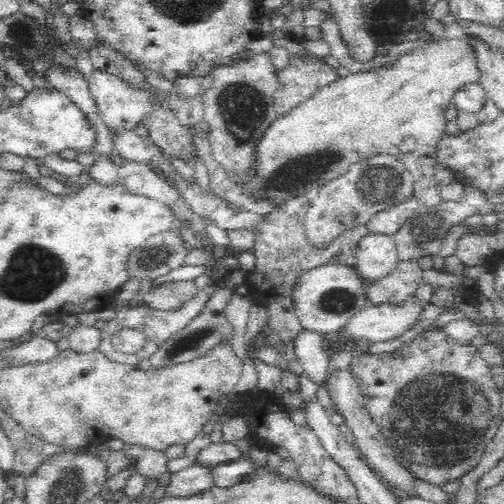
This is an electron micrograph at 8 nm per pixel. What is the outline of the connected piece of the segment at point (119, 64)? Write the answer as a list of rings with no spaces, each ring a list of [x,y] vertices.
[[[98,44],[89,52],[91,63],[95,69],[125,76],[130,83],[145,83],[142,73],[132,67],[132,63],[110,47]]]

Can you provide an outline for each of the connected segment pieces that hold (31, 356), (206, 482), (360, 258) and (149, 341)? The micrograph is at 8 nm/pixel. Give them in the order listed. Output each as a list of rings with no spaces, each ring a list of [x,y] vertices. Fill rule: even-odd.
[[[26,338],[18,347],[3,351],[4,357],[12,357],[15,364],[26,364],[26,362],[44,363],[54,359],[60,352],[58,344],[42,338]]]
[[[198,462],[178,472],[171,473],[165,495],[172,497],[187,497],[206,492],[215,486],[213,468],[209,464]]]
[[[368,233],[359,242],[356,269],[364,279],[378,282],[396,270],[401,261],[397,254],[393,237]]]
[[[212,282],[212,284],[206,284],[204,288],[197,288],[196,293],[193,298],[190,298],[187,302],[182,304],[181,308],[175,310],[155,310],[149,308],[146,305],[140,305],[134,307],[124,308],[123,310],[118,311],[116,318],[110,322],[107,322],[104,328],[101,330],[102,342],[100,344],[99,350],[108,357],[108,359],[118,362],[120,364],[130,364],[135,366],[141,360],[148,359],[154,352],[157,352],[157,349],[172,335],[175,334],[178,330],[182,330],[186,324],[190,323],[194,318],[198,317],[198,314],[204,310],[208,300],[212,298],[214,292],[216,292],[218,284]],[[118,328],[128,328],[139,331],[145,337],[144,347],[135,354],[123,354],[116,352],[111,345],[111,337]]]

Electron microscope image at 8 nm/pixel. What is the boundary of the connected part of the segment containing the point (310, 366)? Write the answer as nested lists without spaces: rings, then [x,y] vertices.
[[[304,330],[294,342],[296,342],[296,362],[301,363],[305,373],[310,377],[316,388],[322,388],[326,378],[329,378],[328,364],[330,355],[327,353],[328,338],[314,332]]]

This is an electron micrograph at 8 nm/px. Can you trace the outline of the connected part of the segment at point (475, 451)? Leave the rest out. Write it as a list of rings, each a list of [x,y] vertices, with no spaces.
[[[442,328],[426,330],[418,334],[416,338],[412,338],[410,342],[404,342],[398,350],[394,352],[382,352],[382,354],[354,354],[350,360],[349,369],[351,375],[356,380],[358,391],[362,395],[362,407],[366,410],[367,416],[372,420],[372,423],[380,431],[382,439],[386,441],[388,449],[393,452],[395,459],[403,464],[417,479],[429,482],[430,484],[442,487],[446,482],[457,481],[461,476],[464,476],[470,469],[478,464],[478,460],[484,454],[486,445],[494,438],[494,434],[501,424],[501,397],[498,393],[496,385],[492,380],[491,367],[484,362],[480,356],[478,348],[472,344],[457,344],[452,338],[444,333]]]

